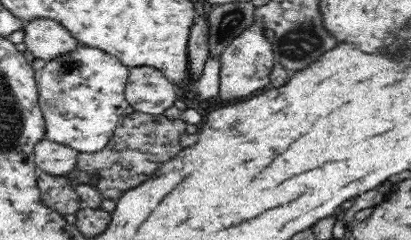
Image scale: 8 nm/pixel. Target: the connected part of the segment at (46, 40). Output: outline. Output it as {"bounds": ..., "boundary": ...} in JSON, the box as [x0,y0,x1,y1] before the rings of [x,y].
{"bounds":[25,19,79,61],"boundary":[[[33,19],[25,25],[26,49],[37,59],[51,61],[56,56],[75,51],[79,42],[54,19]]]}

